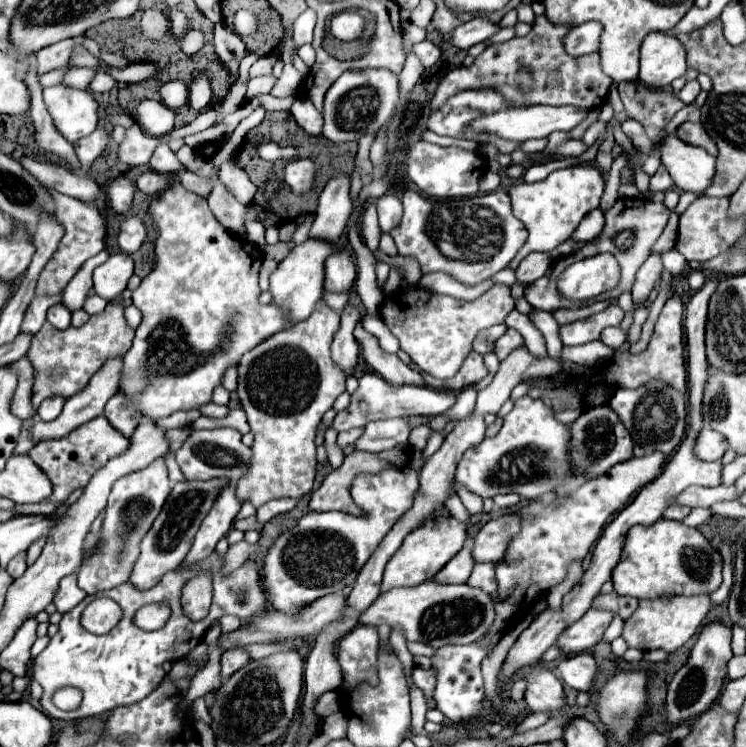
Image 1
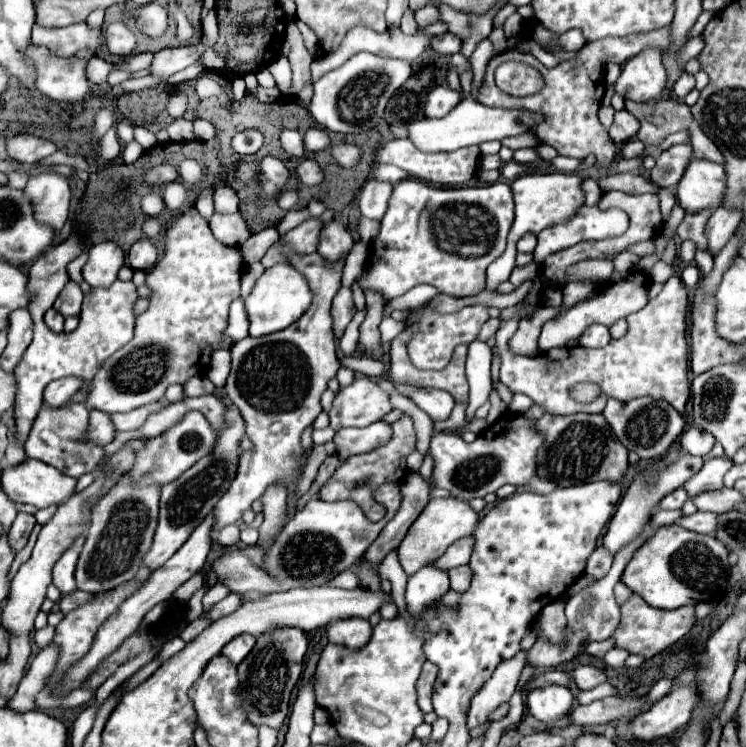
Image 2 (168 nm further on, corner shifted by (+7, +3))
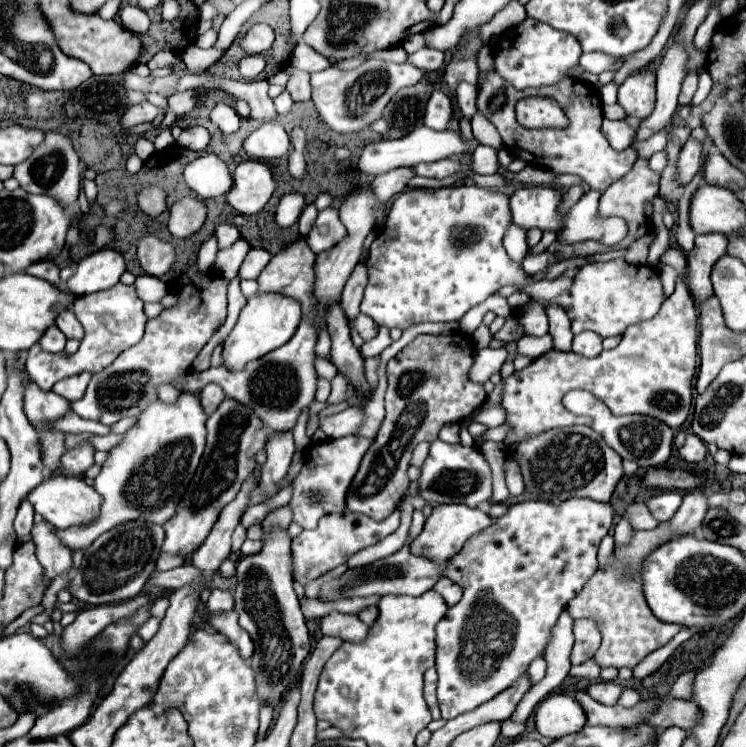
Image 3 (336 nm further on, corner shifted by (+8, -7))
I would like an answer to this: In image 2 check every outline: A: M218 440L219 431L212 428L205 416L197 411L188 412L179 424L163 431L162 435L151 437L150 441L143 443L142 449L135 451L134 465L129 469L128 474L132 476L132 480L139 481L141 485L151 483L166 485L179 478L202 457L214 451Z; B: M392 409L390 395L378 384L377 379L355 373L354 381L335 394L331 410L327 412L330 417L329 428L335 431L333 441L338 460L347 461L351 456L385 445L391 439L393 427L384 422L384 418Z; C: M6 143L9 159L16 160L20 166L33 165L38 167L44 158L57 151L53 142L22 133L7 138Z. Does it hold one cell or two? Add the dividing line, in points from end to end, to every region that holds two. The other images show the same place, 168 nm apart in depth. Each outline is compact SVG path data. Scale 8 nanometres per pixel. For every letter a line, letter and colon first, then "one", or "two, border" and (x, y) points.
A: one
B: two, border (383, 419), (372, 421), (362, 427), (345, 427), (335, 431)
C: one

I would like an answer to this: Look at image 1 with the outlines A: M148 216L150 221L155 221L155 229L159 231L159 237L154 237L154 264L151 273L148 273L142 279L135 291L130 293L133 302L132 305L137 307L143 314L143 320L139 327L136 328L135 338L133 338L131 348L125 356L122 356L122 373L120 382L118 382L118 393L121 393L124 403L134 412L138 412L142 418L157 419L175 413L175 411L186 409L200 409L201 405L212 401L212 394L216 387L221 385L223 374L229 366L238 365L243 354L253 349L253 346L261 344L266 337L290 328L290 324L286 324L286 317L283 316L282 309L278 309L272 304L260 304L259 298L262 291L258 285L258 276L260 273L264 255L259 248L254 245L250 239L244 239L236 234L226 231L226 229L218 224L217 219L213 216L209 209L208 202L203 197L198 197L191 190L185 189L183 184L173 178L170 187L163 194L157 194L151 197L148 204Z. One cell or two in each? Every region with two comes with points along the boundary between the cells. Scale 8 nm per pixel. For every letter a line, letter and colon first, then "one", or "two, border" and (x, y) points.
A: one

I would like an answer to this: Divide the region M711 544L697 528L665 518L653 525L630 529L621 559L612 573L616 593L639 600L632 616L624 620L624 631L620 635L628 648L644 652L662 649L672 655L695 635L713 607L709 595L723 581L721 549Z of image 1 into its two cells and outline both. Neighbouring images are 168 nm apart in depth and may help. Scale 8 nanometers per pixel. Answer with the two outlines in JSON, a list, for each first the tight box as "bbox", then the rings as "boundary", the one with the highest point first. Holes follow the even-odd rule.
[{"bbox":[612,518,724,600],"boundary":[[[661,518],[660,521],[657,521],[653,525],[649,526],[636,526],[632,527],[630,531],[627,534],[627,538],[624,543],[624,547],[621,553],[621,559],[615,567],[615,570],[613,570],[612,573],[612,583],[614,586],[614,590],[616,593],[618,593],[620,596],[631,596],[633,598],[636,598],[637,600],[647,599],[647,600],[654,600],[657,598],[662,597],[675,597],[675,596],[697,596],[697,595],[712,595],[712,593],[716,592],[720,588],[720,585],[722,584],[723,577],[722,577],[722,570],[723,570],[723,564],[724,561],[722,559],[721,549],[713,548],[711,545],[712,543],[702,532],[698,531],[697,528],[691,528],[687,525],[684,525],[683,522],[677,522],[672,521],[669,519]]]},{"bbox":[622,595,713,655],"boundary":[[[707,595],[662,597],[654,600],[639,600],[639,606],[632,616],[624,620],[622,635],[628,648],[650,651],[662,649],[672,655],[683,647],[697,632],[697,627],[703,623],[706,615],[713,607]]]}]

